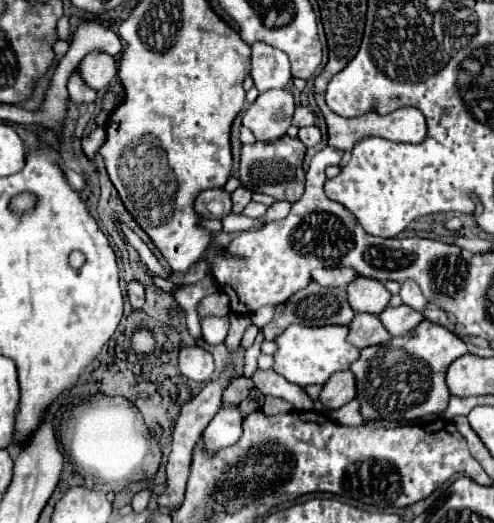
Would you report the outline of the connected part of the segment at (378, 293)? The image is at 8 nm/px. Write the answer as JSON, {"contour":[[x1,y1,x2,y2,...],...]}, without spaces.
{"contour":[[356,277,348,287,348,301,350,307,356,313,382,313,388,307,390,301,390,293,388,289,376,281,376,279,368,279,368,277]]}

